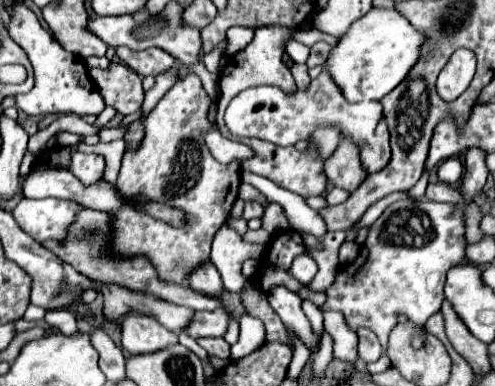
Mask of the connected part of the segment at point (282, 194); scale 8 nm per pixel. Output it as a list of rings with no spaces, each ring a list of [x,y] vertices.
[[[249,171],[241,173],[241,181],[253,185],[269,203],[281,205],[293,231],[307,233],[307,235],[313,235],[317,239],[327,233],[327,225],[325,225],[323,217],[315,209],[311,209],[301,195],[295,195],[295,193],[275,185],[273,181],[259,177],[259,175],[253,175]]]

